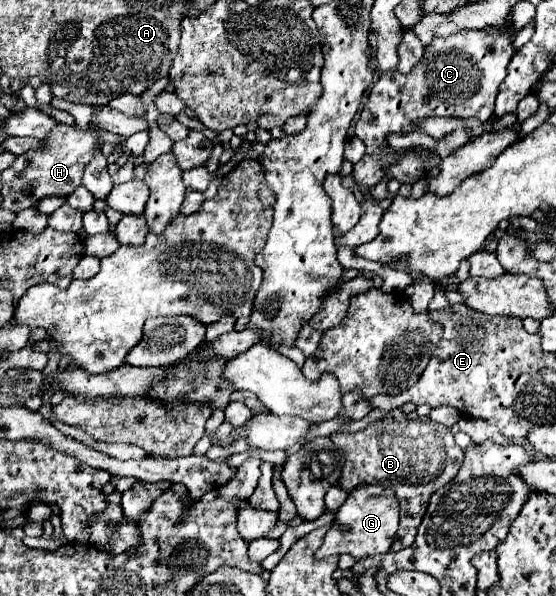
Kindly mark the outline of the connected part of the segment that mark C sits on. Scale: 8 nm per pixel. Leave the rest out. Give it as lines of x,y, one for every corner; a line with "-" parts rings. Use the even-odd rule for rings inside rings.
487,28
487,30
463,30
461,34
453,34
447,38
435,38
421,58
421,62
411,70
411,74
383,74
375,86
371,88
371,94
367,96
367,102
361,110
361,116
355,124
355,136
361,138
367,146
367,150
375,150
377,146
385,144
385,136
391,132
411,132
411,124
417,118
423,116
461,116
461,118
477,118
481,122
487,122
493,116
495,98
499,92
501,82
507,76
507,64
509,58
515,54
511,46
511,38
503,34
501,28

